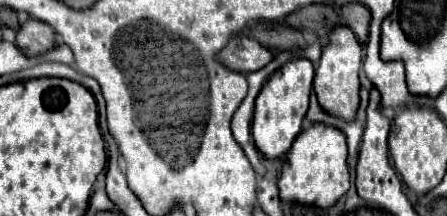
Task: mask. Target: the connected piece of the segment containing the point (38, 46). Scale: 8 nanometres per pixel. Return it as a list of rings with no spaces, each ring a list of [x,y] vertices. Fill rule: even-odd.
[[[28,18],[16,34],[16,44],[26,56],[40,56],[56,46],[56,32],[46,22]]]

